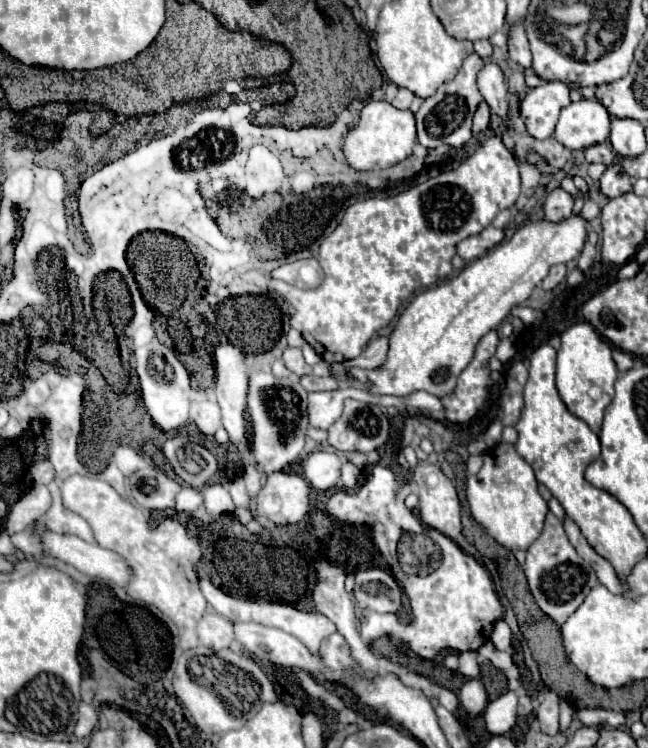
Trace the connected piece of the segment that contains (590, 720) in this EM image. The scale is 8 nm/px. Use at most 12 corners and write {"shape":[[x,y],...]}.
{"shape":[[579,710],[585,726],[619,728],[627,722],[623,712]]}

